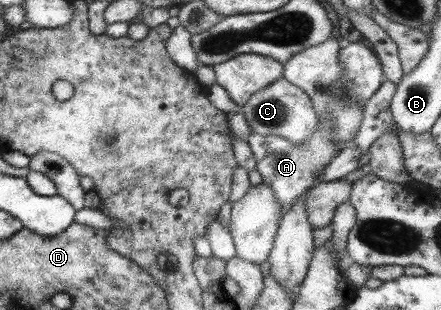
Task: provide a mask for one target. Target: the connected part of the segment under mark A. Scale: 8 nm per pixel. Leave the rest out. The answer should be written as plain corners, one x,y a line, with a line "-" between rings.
322,112
320,116
317,116
318,124
314,133
304,142
298,142
298,144
291,144
288,140
281,138
280,136
261,136
255,133
249,133
246,136
246,143
249,145
251,154
255,159
255,170
259,172
262,181
268,184
268,187
273,191
276,199
280,202
283,212
286,208
298,197
303,191
307,192
313,184
317,183
316,172
321,168
325,168
326,164
331,160
332,156
332,114
330,112

